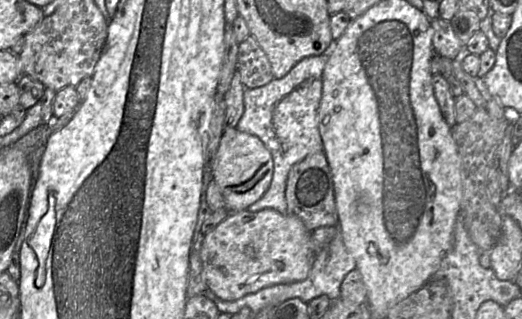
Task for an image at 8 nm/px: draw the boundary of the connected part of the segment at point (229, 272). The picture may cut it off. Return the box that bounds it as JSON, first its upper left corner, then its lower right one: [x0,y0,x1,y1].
[200,208,316,301]

